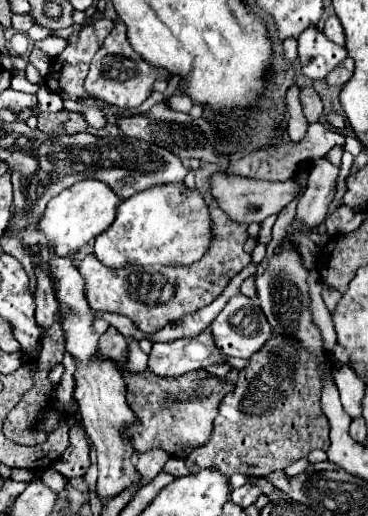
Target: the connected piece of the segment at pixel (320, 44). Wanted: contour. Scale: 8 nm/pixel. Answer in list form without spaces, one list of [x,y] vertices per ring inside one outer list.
[[[315,27],[305,29],[305,33],[301,33],[299,37],[301,67],[303,67],[303,73],[311,79],[323,79],[345,57],[347,57],[347,51],[343,47],[333,49],[331,41],[327,41],[327,37],[319,33]]]

